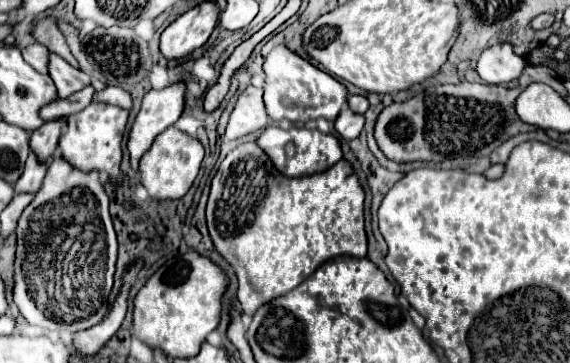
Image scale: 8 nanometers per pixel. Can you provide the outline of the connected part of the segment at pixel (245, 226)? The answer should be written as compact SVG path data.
M242 143L224 157L212 179L206 221L214 247L236 269L240 281L238 301L248 317L252 317L260 305L298 287L324 261L338 255L366 257L368 253L364 231L364 189L346 159L340 159L328 171L290 179L272 165L270 157L258 147L258 143Z

